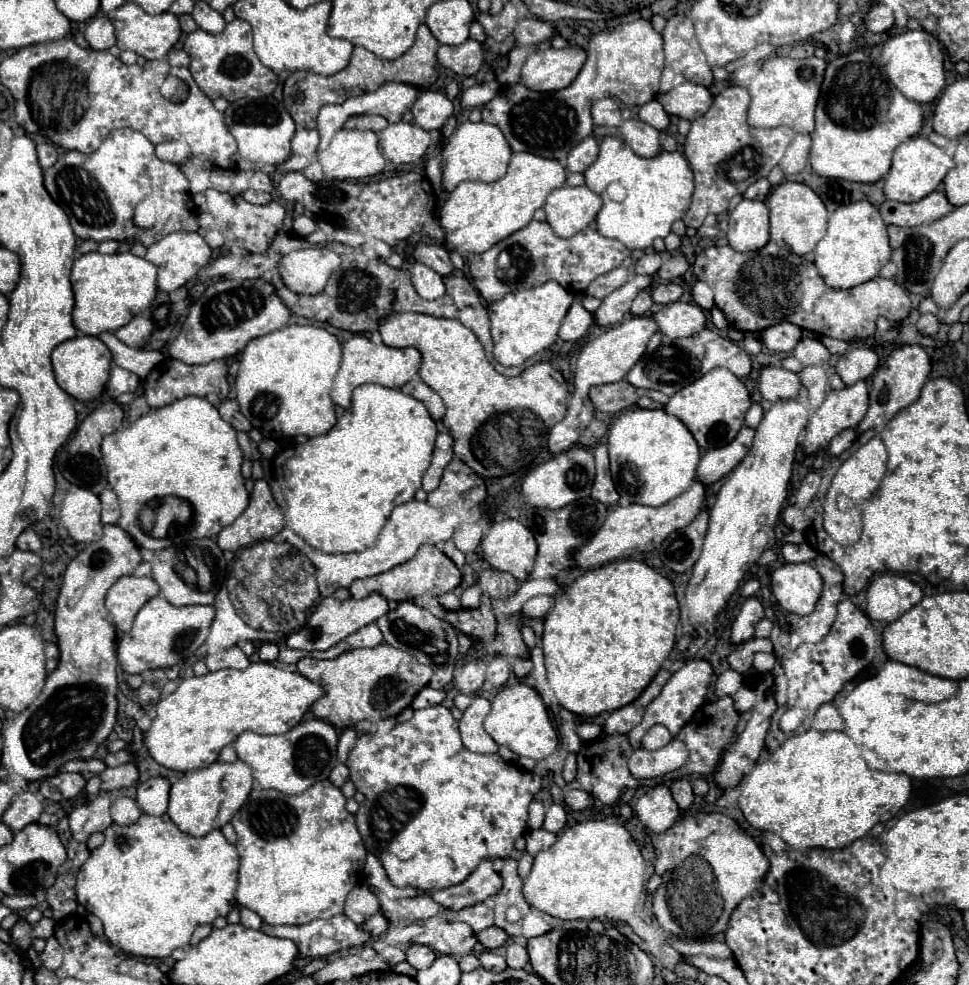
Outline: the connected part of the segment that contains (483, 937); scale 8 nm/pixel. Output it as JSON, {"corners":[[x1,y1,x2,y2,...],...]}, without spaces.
{"corners":[[489,926,489,928,481,930,477,936,483,942,483,946,489,948,489,950,497,950,497,948,505,946,507,940,509,940,509,934,503,928,497,928,497,926]]}

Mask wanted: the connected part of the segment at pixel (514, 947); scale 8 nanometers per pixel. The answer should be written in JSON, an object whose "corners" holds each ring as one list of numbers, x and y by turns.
{"corners":[[511,942,507,946,507,962,511,968,523,968,527,962,529,962,529,956,527,956,527,950,521,948,519,944]]}

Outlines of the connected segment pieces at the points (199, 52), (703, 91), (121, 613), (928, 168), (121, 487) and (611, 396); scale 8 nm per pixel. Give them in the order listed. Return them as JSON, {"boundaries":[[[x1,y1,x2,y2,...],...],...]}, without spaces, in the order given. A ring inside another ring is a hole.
{"boundaries":[[[235,18,227,24,221,34,211,34,205,30,195,30,185,38,185,50,191,56,191,74,197,86,211,98,225,98,229,102,237,98,261,98,269,96,277,88,277,74,271,68,265,68,257,54,253,52,253,28,249,22]],[[683,82,673,90,659,92,657,100,669,116,677,116,683,120,693,120,695,116,703,114,711,104,707,88,693,82]],[[125,576,107,594,107,610,115,618,117,630,131,628,137,610,159,594,159,586,151,576]],[[913,136,895,148,893,164,885,178,885,194,887,198,897,202,915,202,925,194,933,192,951,168,953,168,953,158,945,150,931,144,923,136]],[[185,396,165,408,151,410,129,428,105,436,103,456,109,484,121,502,119,524,147,550,161,550,205,536,215,538,249,506,241,474,245,458,237,442,237,430,221,420,217,408,199,396],[169,496,177,506,173,508,173,520,167,524,167,536,153,538,153,508]],[[619,380,613,384,593,386,589,390,589,400,595,408,595,418,607,422,609,416,623,412,625,408,633,406,641,396,649,396,649,394,651,394,649,390,633,388,627,380]]]}

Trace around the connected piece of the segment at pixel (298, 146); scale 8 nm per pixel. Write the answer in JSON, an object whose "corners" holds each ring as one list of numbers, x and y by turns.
{"corners":[[297,128,295,138,293,138,293,152,295,154,305,154,305,156,313,158,317,144,319,144,319,130,317,128]]}

